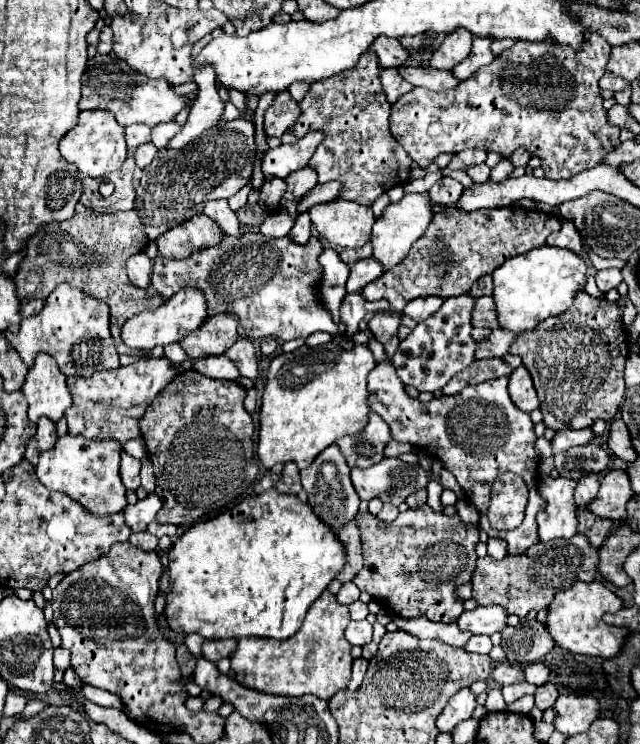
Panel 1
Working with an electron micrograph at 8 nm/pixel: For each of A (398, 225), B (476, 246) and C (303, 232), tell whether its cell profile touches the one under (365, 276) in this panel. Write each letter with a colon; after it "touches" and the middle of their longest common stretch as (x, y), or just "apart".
A: touches (379, 261)
B: touches (373, 280)
C: apart

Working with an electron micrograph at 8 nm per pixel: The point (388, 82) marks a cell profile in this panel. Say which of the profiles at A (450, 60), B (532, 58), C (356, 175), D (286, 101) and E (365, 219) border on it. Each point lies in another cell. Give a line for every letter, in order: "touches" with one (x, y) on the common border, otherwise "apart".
A: apart
B: touches (402, 95)
C: touches (382, 87)
D: apart
E: apart

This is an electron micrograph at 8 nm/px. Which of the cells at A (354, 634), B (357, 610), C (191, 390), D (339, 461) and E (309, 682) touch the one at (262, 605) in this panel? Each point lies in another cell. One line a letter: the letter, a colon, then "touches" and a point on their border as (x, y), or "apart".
A: apart
B: apart
C: touches (212, 517)
D: touches (321, 519)
E: touches (290, 635)

